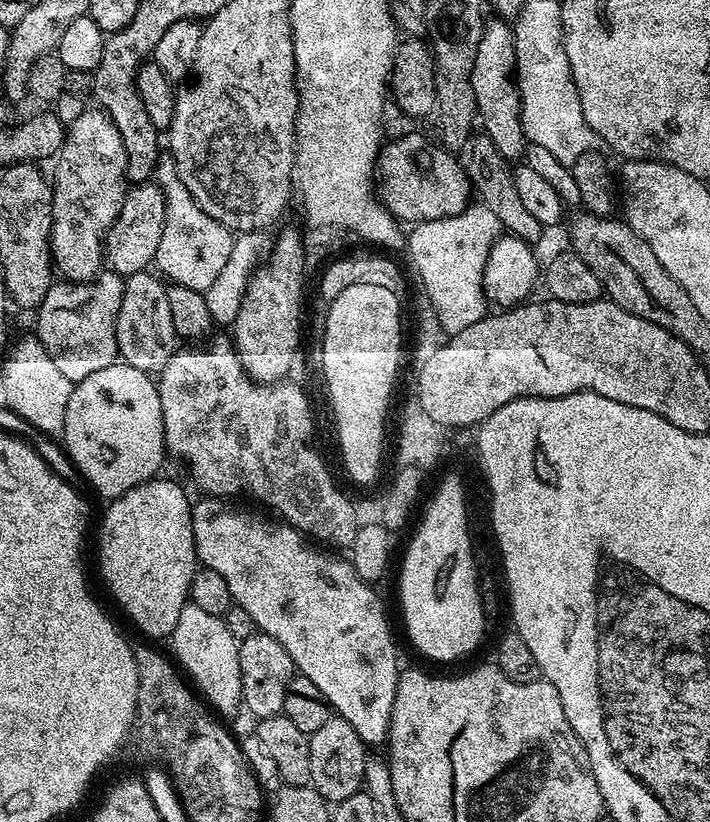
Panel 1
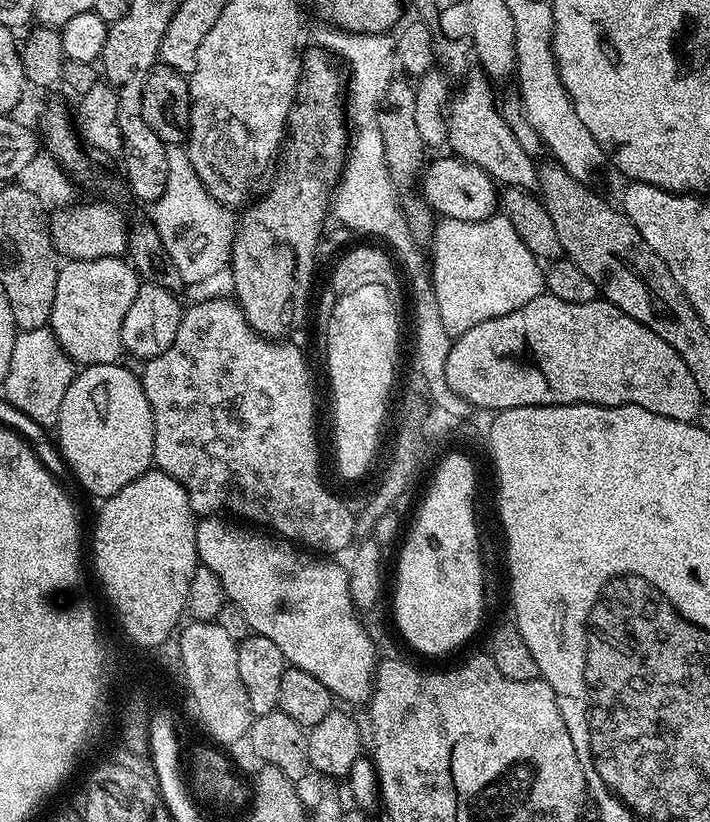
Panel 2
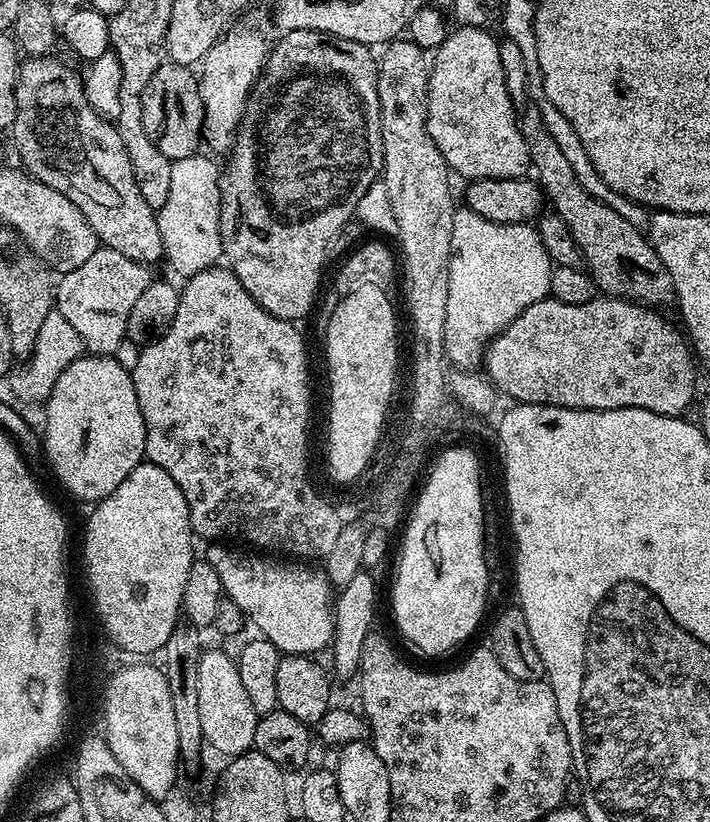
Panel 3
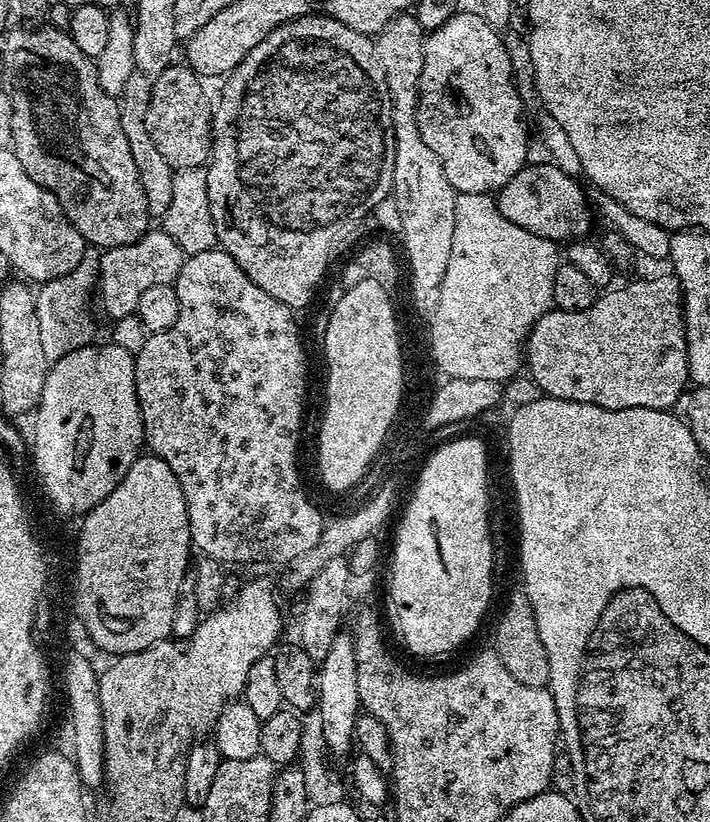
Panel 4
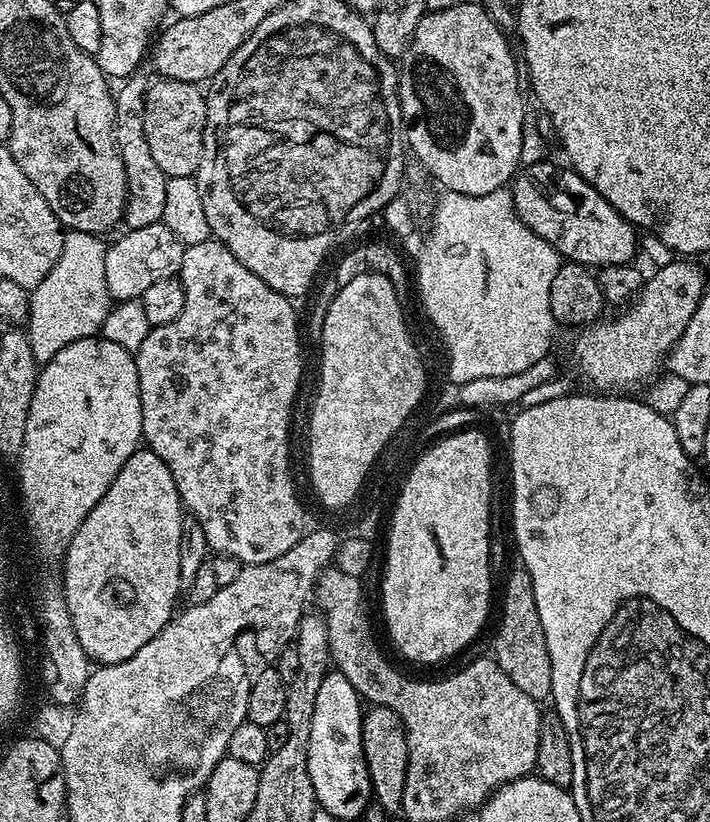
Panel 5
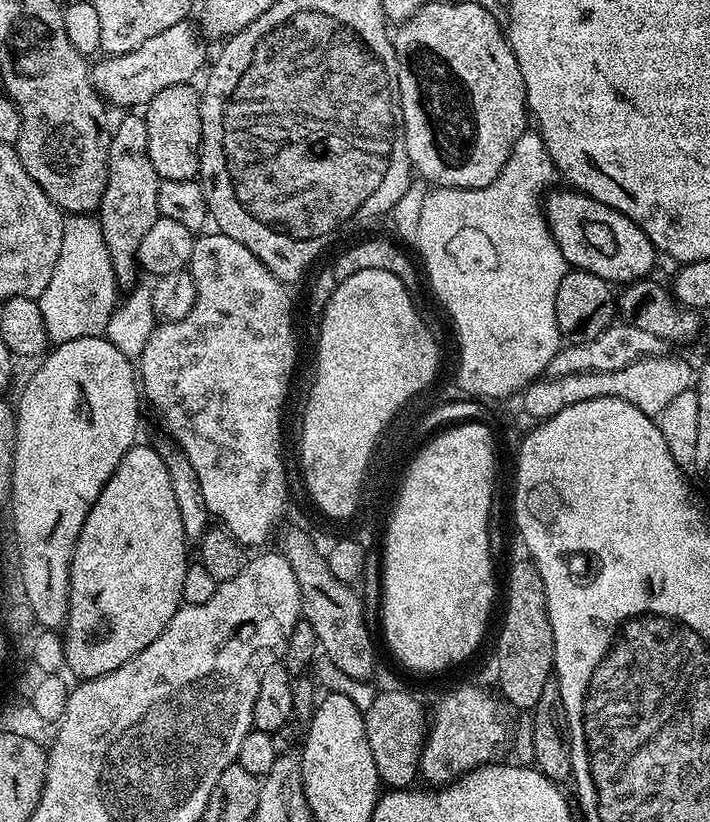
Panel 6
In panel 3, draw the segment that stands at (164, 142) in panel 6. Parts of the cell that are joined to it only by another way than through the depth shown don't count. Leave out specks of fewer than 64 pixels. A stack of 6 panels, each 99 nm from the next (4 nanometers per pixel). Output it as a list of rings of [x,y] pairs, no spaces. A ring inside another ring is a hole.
[[[165,62],[154,70],[146,90],[141,92],[142,126],[150,134],[150,142],[166,154],[170,161],[190,158],[202,148],[204,134],[204,103],[200,97],[200,81],[197,73],[189,65]]]

